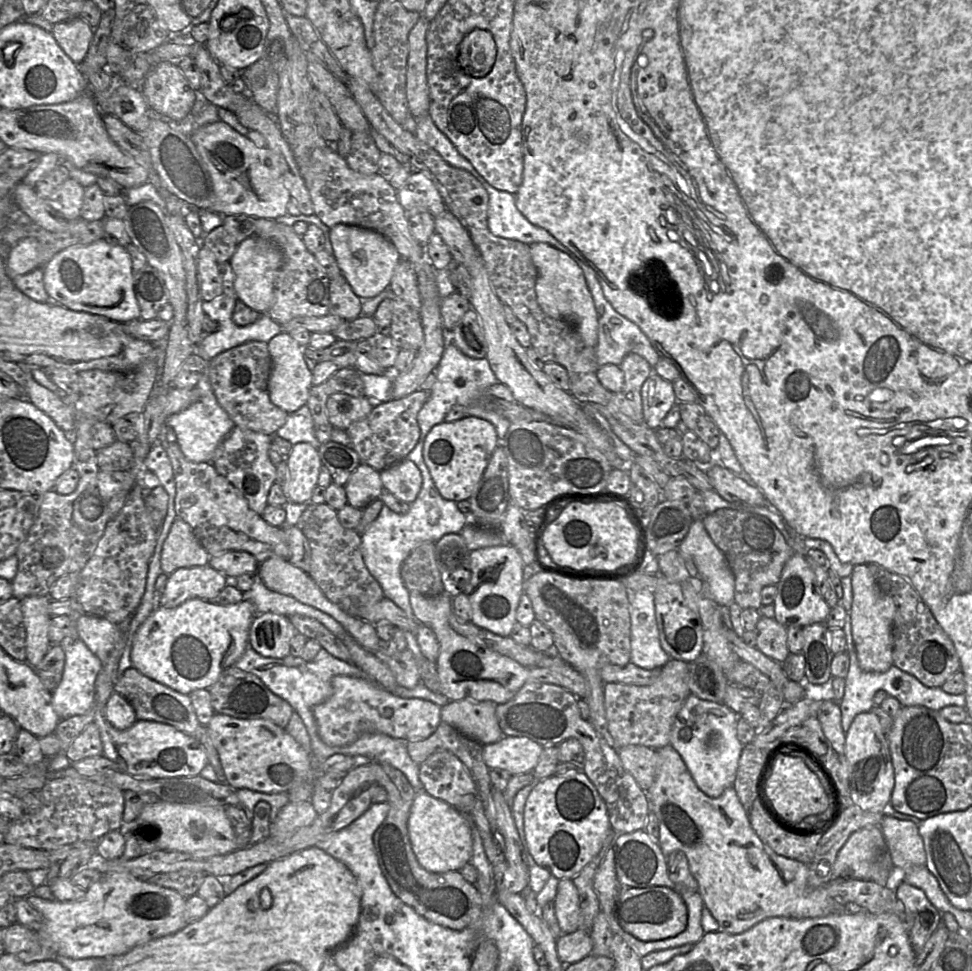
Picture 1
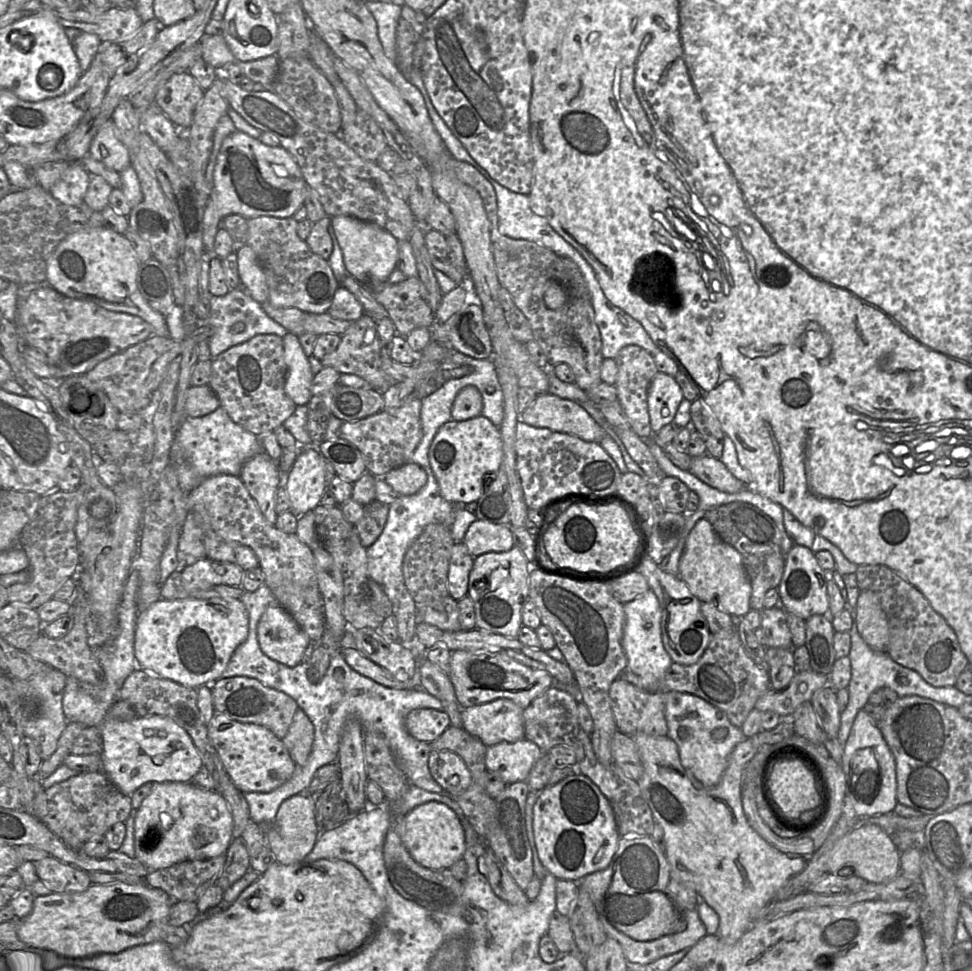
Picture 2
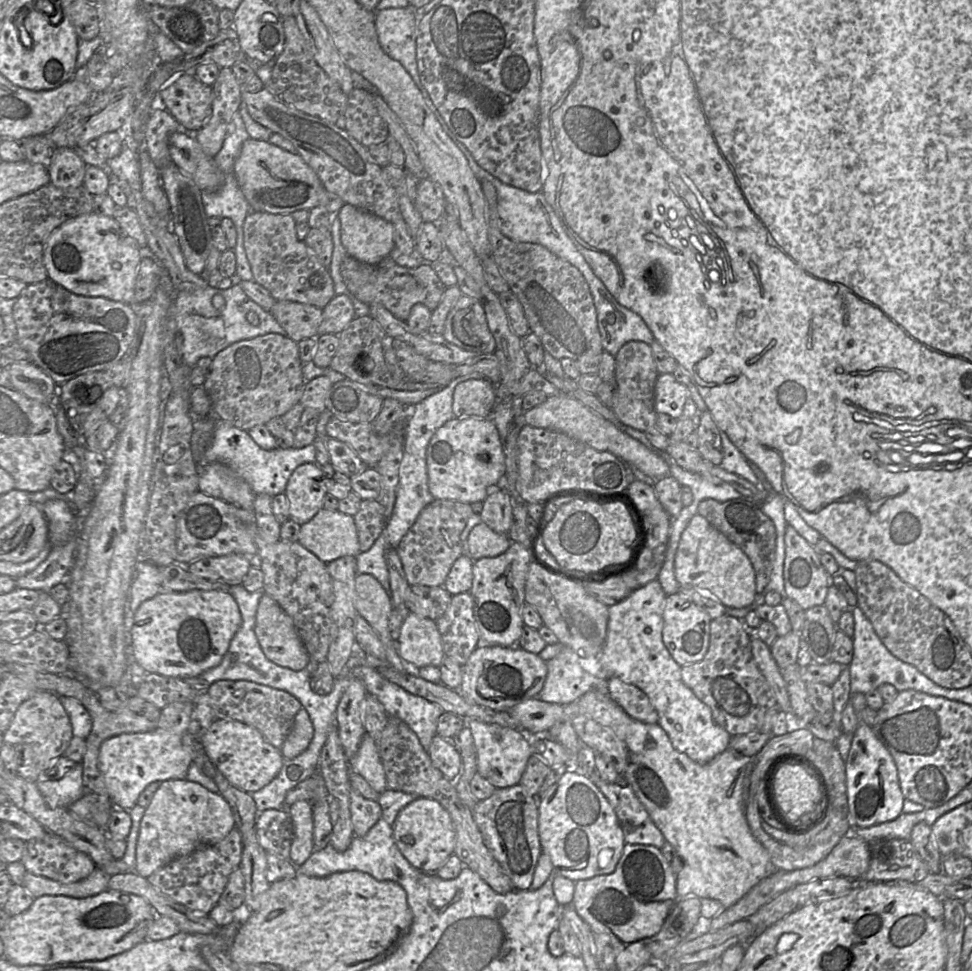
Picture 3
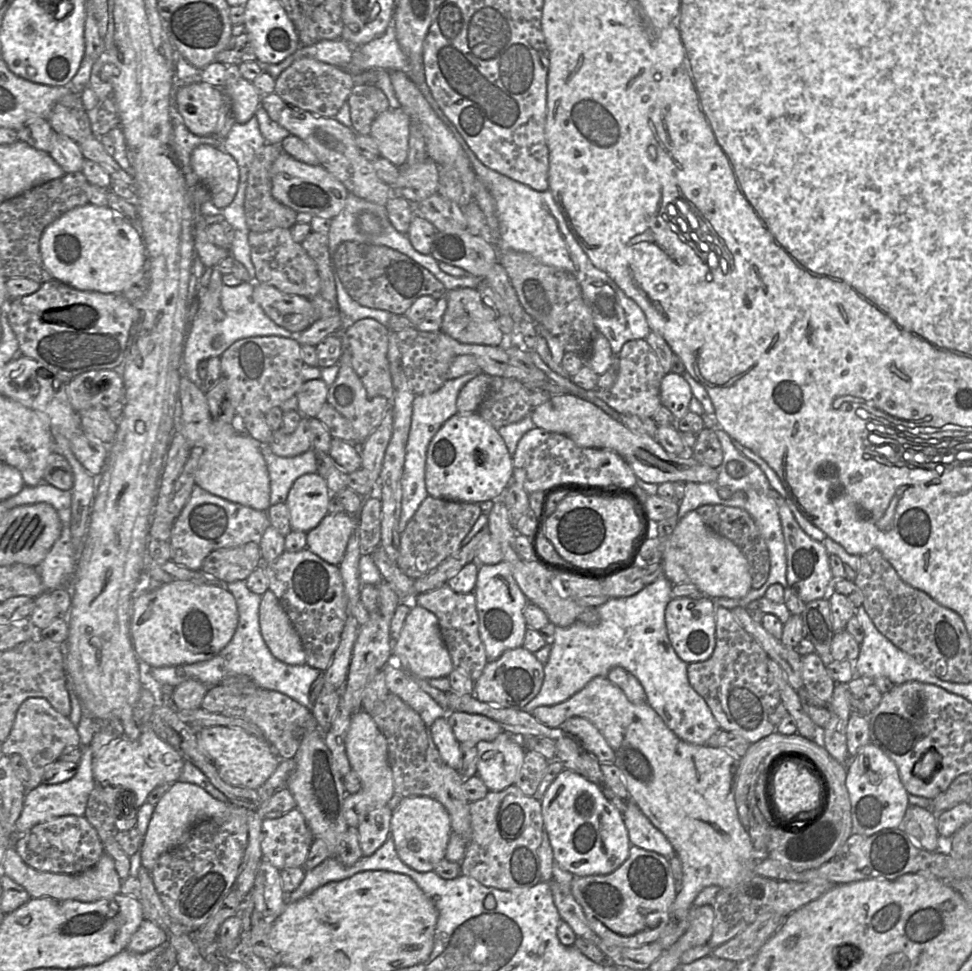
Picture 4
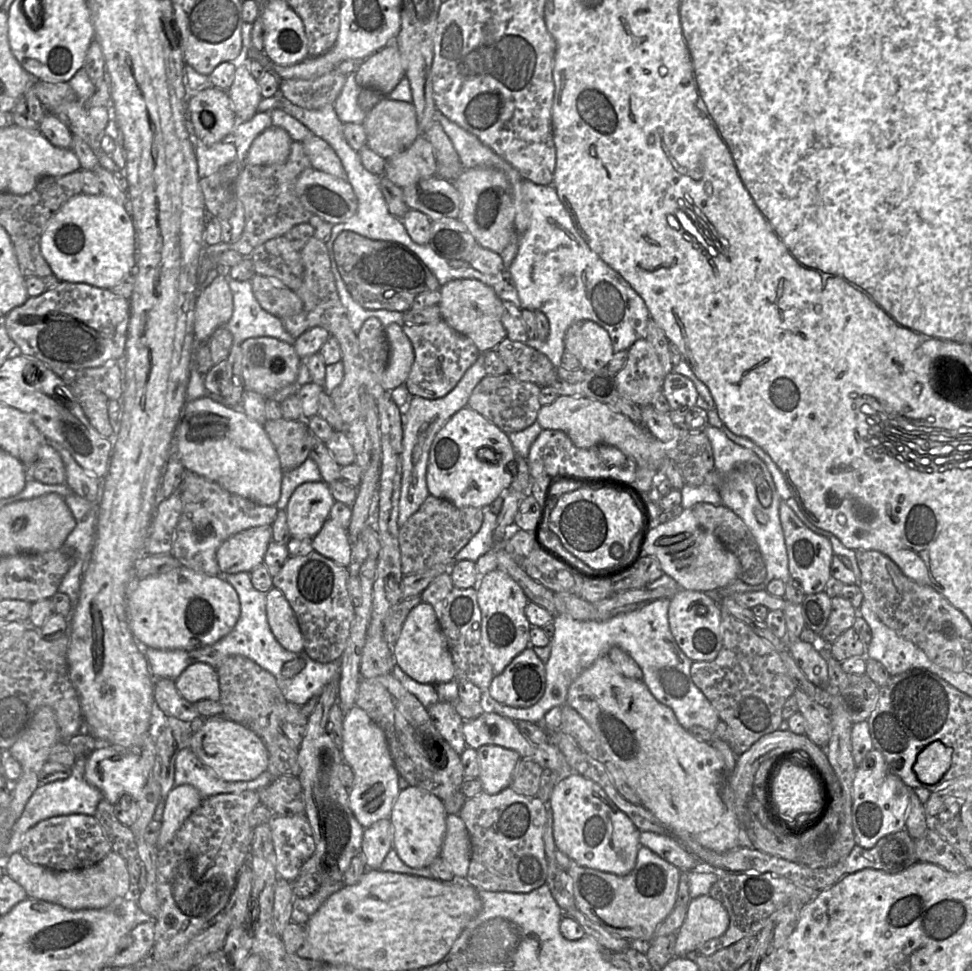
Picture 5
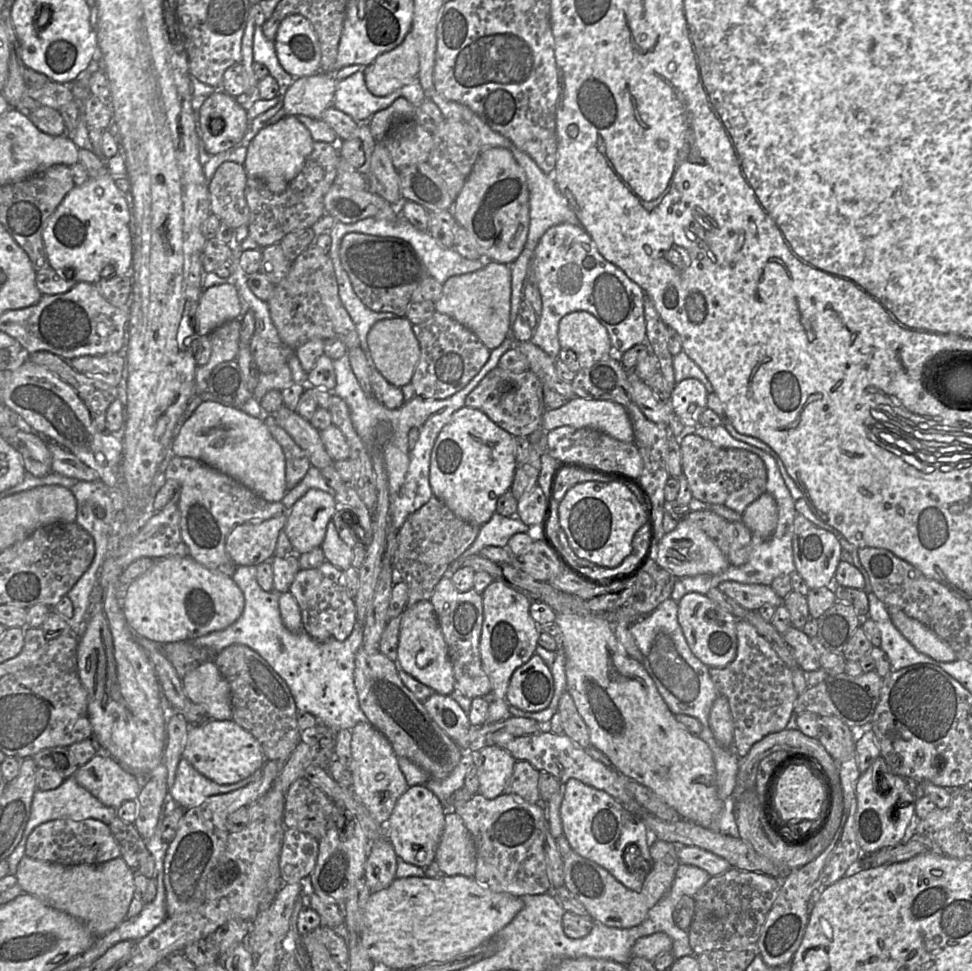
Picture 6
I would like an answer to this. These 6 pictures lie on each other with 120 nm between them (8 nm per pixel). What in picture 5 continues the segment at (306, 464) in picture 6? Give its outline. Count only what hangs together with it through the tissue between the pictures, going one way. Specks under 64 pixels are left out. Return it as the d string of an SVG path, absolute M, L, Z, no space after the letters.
M305 419L267 420L264 429L276 449L283 473L298 468L309 457L309 428Z

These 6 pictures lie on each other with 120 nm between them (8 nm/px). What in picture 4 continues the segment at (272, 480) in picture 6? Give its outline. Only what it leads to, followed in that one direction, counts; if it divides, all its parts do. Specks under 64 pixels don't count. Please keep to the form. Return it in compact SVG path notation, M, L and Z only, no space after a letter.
M183 374L178 398L181 406L180 432L190 450L194 447L203 449L195 471L195 485L230 502L267 511L271 506L270 479L260 451L261 443L245 430L236 430L232 423L213 420L206 394Z

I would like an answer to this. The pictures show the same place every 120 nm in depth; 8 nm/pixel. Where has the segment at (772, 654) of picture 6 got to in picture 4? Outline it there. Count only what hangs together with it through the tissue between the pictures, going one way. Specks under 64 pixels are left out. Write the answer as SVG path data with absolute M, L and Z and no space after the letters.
M716 608L716 645L711 657L688 664L693 689L705 700L715 720L727 732L738 734L750 744L775 732L769 716L780 703L780 694L768 670L768 654L739 624L731 610Z

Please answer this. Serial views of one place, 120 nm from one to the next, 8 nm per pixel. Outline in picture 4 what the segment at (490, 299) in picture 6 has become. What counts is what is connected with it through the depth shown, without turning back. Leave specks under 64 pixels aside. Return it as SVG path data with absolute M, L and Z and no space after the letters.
M457 288L446 292L447 308L441 331L463 344L501 346L504 333L500 329L493 310L486 306L477 289Z

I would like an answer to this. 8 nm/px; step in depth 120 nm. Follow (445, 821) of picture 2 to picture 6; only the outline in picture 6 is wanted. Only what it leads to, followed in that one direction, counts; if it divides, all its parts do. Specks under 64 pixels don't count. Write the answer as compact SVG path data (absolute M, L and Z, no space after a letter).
M425 785L409 786L398 798L385 824L385 833L399 859L425 867L435 860L435 853L445 824L446 808Z

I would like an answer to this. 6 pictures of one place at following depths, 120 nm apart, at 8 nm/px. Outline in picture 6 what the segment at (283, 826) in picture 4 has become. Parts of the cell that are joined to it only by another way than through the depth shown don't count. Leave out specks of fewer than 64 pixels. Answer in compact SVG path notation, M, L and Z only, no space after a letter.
M286 828L279 859L283 883L296 883L307 879L316 864L319 841L295 828Z

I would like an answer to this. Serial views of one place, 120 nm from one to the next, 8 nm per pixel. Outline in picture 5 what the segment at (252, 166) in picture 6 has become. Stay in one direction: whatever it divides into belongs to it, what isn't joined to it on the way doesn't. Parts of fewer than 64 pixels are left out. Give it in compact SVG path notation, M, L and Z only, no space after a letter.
M271 125L252 142L245 165L272 165L282 163L290 153L293 140L288 132Z

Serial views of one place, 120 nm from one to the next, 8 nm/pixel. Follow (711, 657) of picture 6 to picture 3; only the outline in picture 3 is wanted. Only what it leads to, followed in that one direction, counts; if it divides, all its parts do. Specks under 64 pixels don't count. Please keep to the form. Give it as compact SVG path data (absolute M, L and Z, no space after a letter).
M678 591L667 595L663 611L663 642L673 659L682 667L701 661L707 653L712 619L688 596Z

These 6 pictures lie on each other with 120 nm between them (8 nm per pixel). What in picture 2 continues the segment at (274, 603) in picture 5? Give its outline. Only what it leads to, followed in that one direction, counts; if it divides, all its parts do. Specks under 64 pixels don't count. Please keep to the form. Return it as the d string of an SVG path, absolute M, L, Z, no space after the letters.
M279 604L271 605L263 612L257 625L257 639L266 656L288 667L297 666L302 662L305 649L311 642L294 618Z

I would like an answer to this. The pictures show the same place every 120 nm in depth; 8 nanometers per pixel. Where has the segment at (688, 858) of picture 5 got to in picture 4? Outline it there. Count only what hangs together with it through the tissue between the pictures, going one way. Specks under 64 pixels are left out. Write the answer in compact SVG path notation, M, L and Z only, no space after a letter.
M632 800L626 801L622 816L631 845L658 853L667 860L676 855L665 835L651 823Z

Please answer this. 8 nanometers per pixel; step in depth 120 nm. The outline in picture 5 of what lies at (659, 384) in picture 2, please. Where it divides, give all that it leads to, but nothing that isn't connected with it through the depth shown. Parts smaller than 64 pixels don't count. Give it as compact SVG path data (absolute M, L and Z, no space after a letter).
M674 372L665 376L662 392L670 404L670 414L675 419L684 419L696 406L699 396L694 383L689 378Z

